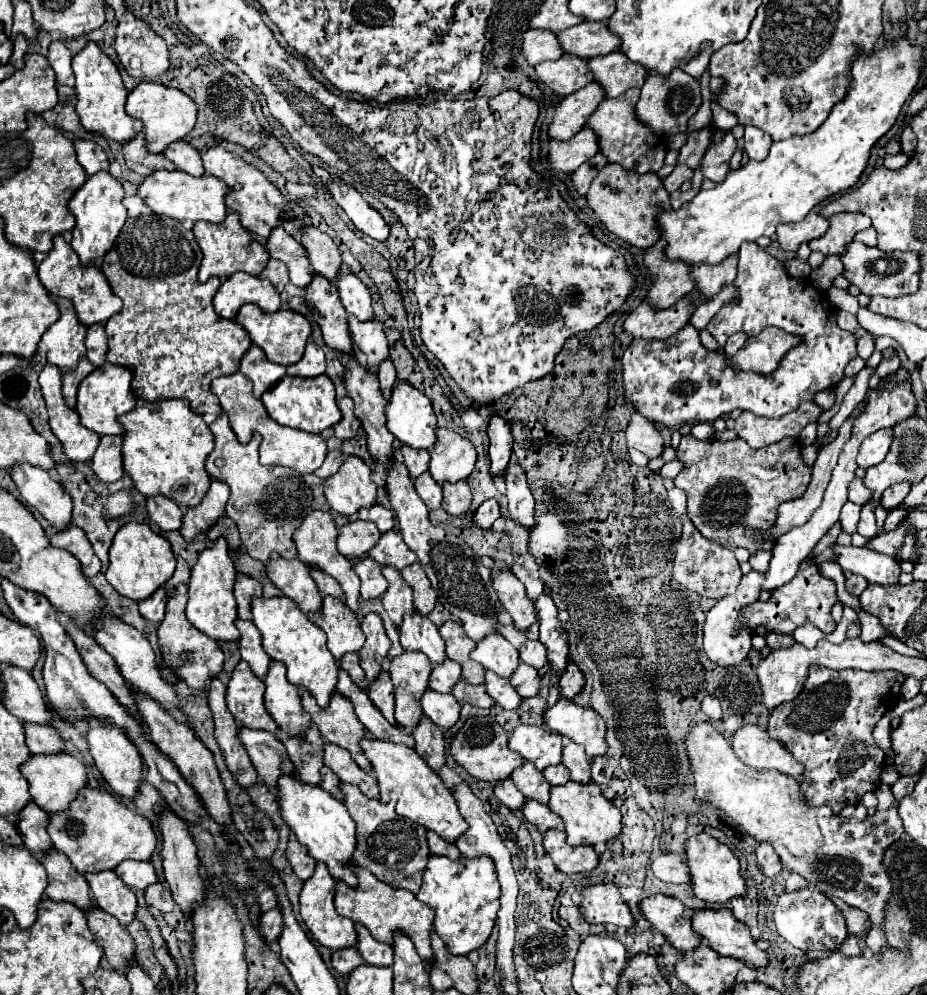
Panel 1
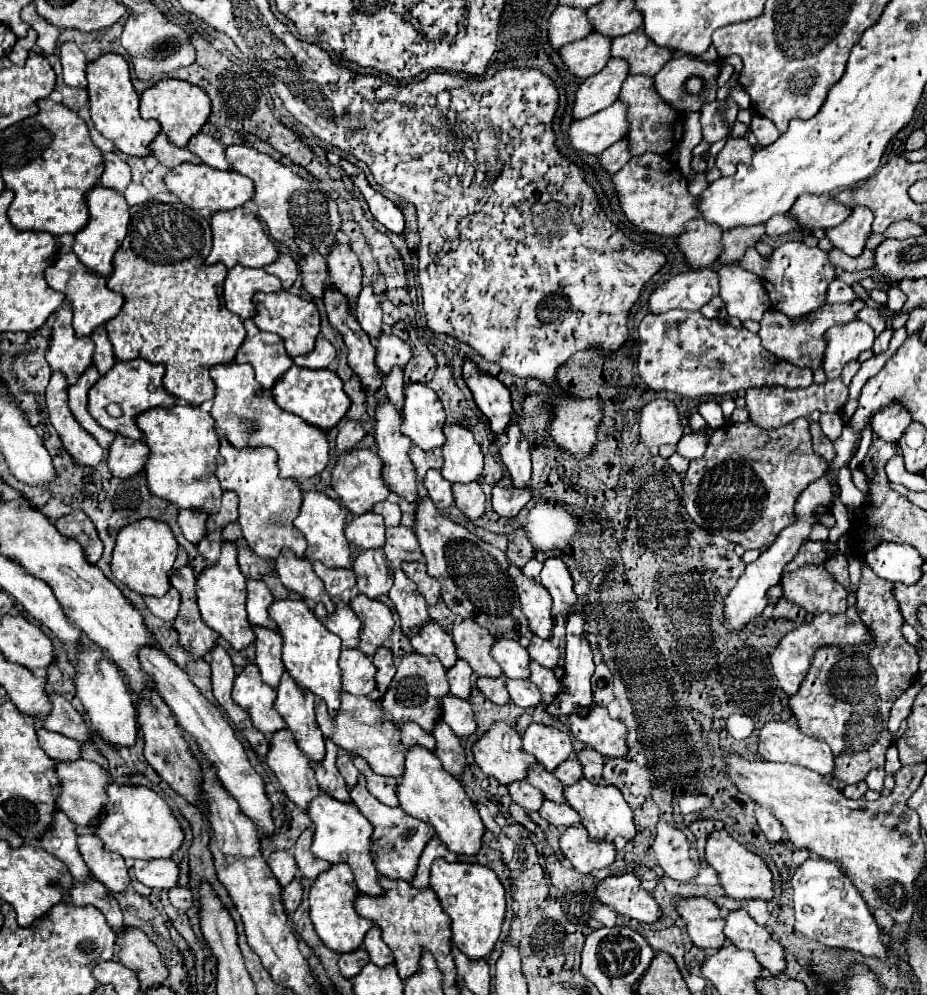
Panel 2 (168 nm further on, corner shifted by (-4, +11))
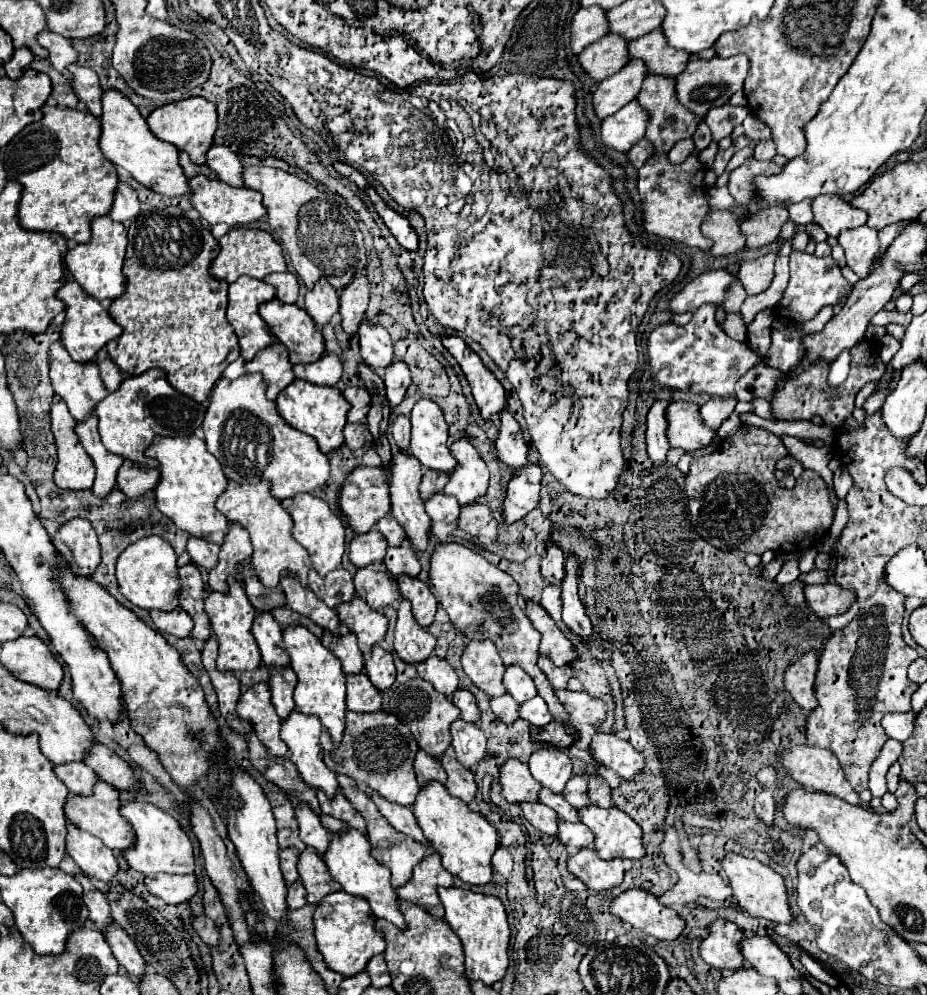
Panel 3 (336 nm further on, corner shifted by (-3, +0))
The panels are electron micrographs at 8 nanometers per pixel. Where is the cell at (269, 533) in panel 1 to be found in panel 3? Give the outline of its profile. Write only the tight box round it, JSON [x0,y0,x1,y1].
[216,480,310,588]

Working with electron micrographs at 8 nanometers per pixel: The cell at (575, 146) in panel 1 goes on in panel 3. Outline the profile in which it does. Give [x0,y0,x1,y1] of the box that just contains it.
[600,100,648,152]

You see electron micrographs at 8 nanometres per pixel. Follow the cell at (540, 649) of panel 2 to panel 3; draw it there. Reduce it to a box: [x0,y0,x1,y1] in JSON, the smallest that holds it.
[538,656,568,688]

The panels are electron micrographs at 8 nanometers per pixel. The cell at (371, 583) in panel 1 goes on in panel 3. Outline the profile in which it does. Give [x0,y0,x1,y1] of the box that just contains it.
[354,562,400,610]

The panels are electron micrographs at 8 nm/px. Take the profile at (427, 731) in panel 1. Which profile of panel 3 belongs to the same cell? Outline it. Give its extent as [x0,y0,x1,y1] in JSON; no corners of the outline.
[440,746,476,802]

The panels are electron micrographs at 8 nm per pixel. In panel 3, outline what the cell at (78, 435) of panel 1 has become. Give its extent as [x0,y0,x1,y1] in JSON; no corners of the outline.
[50,398,96,490]

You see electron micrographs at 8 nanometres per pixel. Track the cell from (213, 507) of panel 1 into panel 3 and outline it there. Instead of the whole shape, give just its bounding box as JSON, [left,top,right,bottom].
[208,522,252,592]

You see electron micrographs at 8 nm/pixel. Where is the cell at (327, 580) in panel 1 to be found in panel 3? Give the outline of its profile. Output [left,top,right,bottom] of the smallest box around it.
[308,568,356,608]

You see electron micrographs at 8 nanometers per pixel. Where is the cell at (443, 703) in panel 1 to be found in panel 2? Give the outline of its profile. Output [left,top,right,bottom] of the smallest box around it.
[441,695,477,737]

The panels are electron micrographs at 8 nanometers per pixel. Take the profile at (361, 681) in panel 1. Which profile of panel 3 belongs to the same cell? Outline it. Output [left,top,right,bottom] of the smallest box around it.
[346,672,382,712]

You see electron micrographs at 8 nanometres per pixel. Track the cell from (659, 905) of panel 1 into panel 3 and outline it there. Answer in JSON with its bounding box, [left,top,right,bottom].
[700,920,744,970]

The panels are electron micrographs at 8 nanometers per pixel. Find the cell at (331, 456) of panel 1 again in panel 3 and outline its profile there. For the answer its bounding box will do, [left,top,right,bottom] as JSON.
[344,424,366,450]

